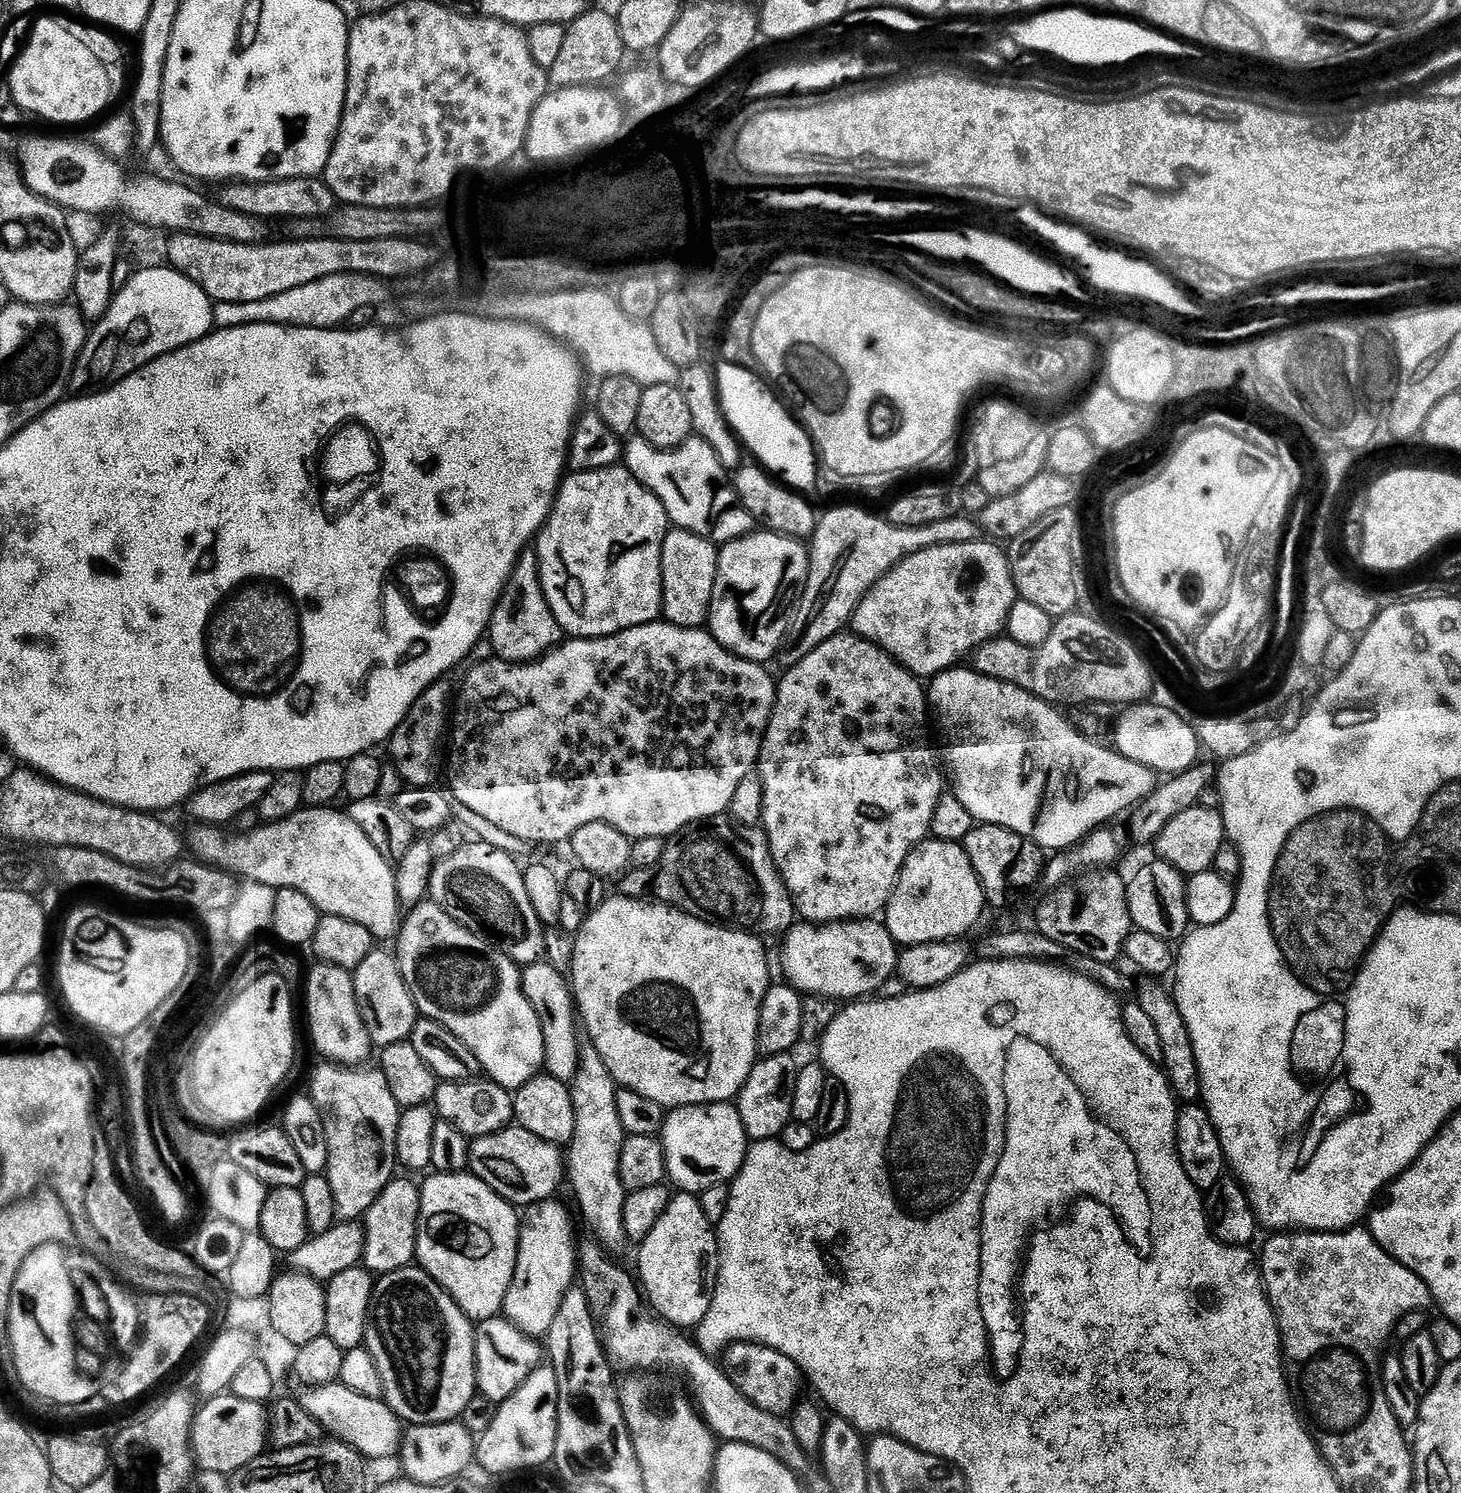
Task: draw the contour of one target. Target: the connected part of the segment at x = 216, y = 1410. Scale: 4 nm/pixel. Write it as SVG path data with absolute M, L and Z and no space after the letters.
M231 1392L209 1398L196 1411L191 1438L193 1461L199 1469L201 1467L212 1474L231 1476L267 1451L270 1426L265 1407L247 1402Z

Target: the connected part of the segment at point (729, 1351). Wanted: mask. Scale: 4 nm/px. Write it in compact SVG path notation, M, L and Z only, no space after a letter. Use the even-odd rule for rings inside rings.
M732 1344L730 1347L725 1348L722 1353L722 1367L724 1373L730 1378L730 1382L734 1382L734 1386L738 1386L738 1390L743 1396L750 1398L750 1402L754 1402L754 1406L758 1406L770 1414L783 1417L785 1414L791 1413L801 1399L801 1370L795 1362L790 1358L786 1358L786 1354L782 1354L778 1350L767 1348L761 1344Z

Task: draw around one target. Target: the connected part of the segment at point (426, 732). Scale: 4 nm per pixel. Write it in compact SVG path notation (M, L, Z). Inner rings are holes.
M444 682L431 684L425 692L416 699L416 705L408 712L408 717L396 727L392 733L390 747L392 760L400 771L403 782L410 788L431 788L436 781L436 751L440 748L440 735L445 735L449 727L450 696Z

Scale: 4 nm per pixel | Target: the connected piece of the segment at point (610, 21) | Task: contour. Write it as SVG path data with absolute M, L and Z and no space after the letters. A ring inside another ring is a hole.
M592 8L567 25L558 59L552 68L547 69L549 85L553 89L603 85L608 82L604 80L610 79L619 70L624 56L626 49L615 15L611 11L608 13L600 8Z

